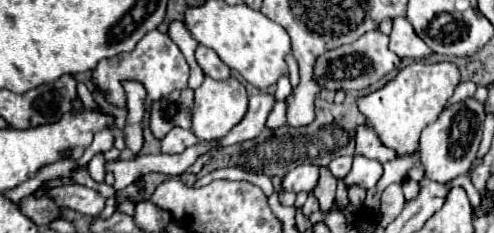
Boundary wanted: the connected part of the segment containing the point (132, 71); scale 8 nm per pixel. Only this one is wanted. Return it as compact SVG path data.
M157 29L149 31L131 53L119 53L111 59L99 61L99 65L93 71L93 83L101 89L103 97L107 99L107 103L125 109L125 89L123 83L125 81L137 81L145 87L147 97L145 97L145 121L149 121L149 109L153 105L153 101L159 101L161 97L169 95L175 89L187 89L187 79L189 79L189 65L183 57L183 53L179 51L179 47L171 41L171 37L167 33L159 33Z

